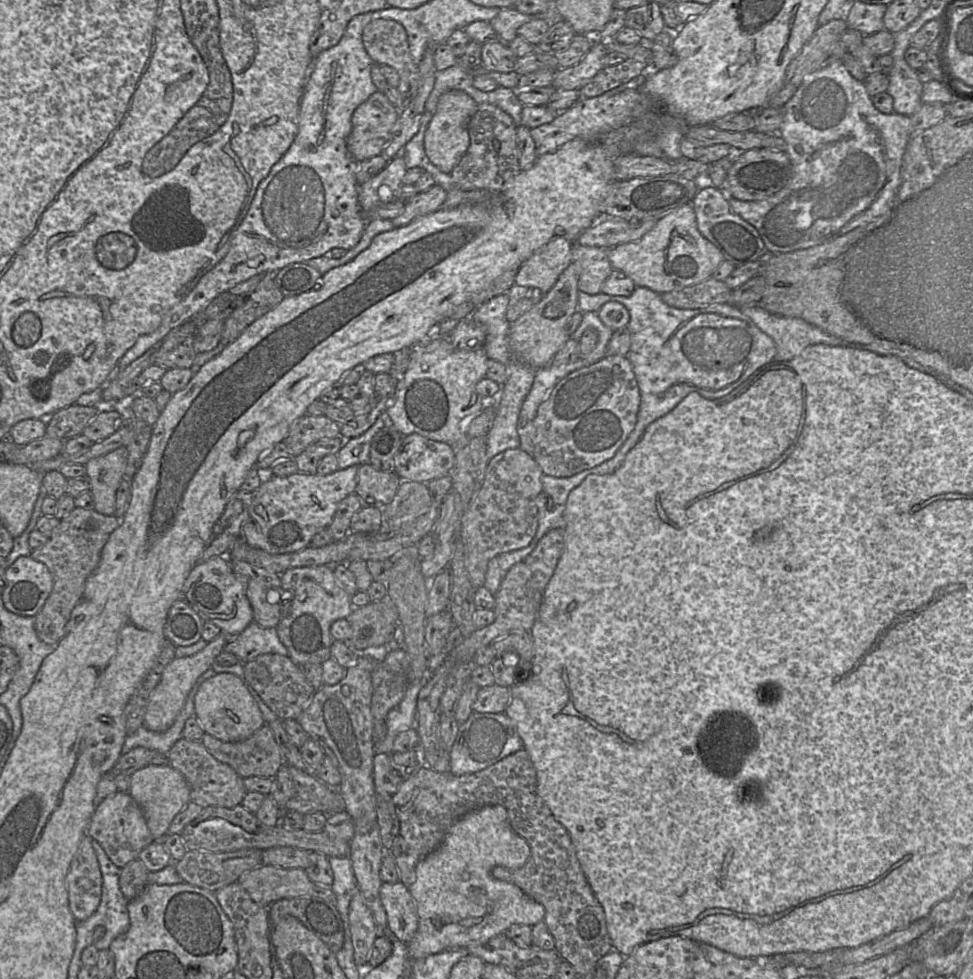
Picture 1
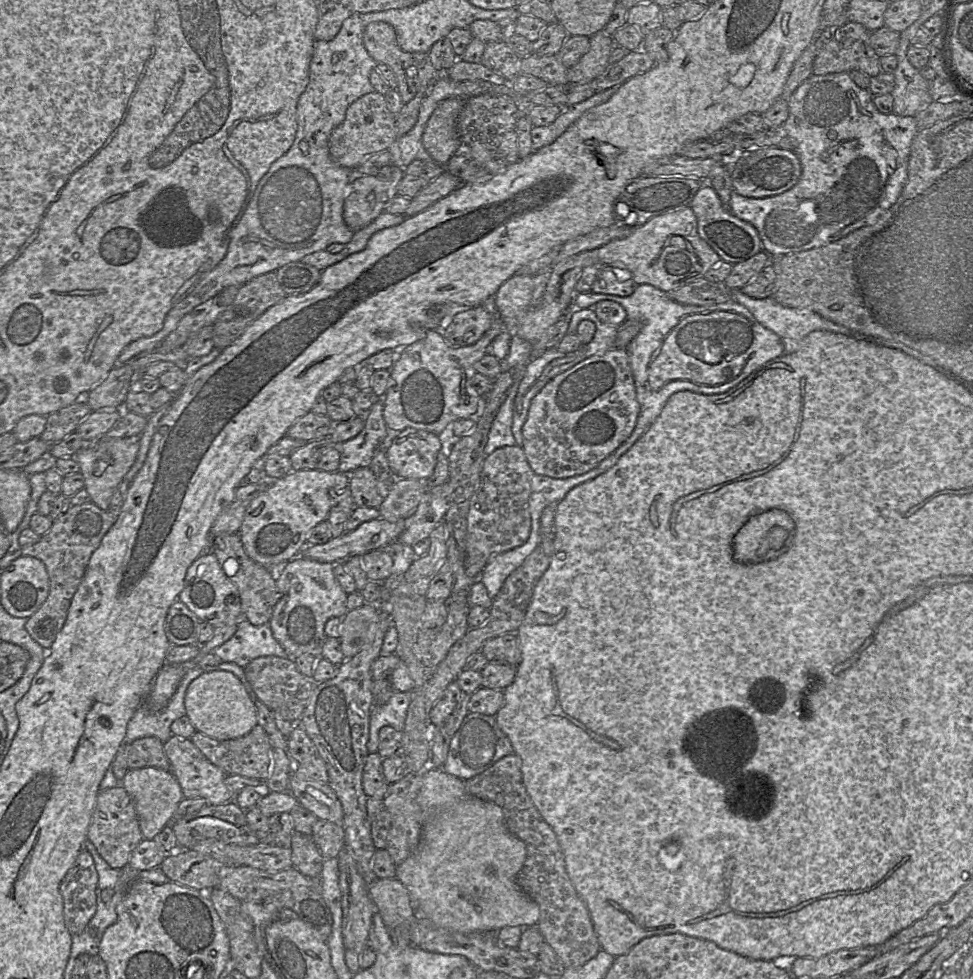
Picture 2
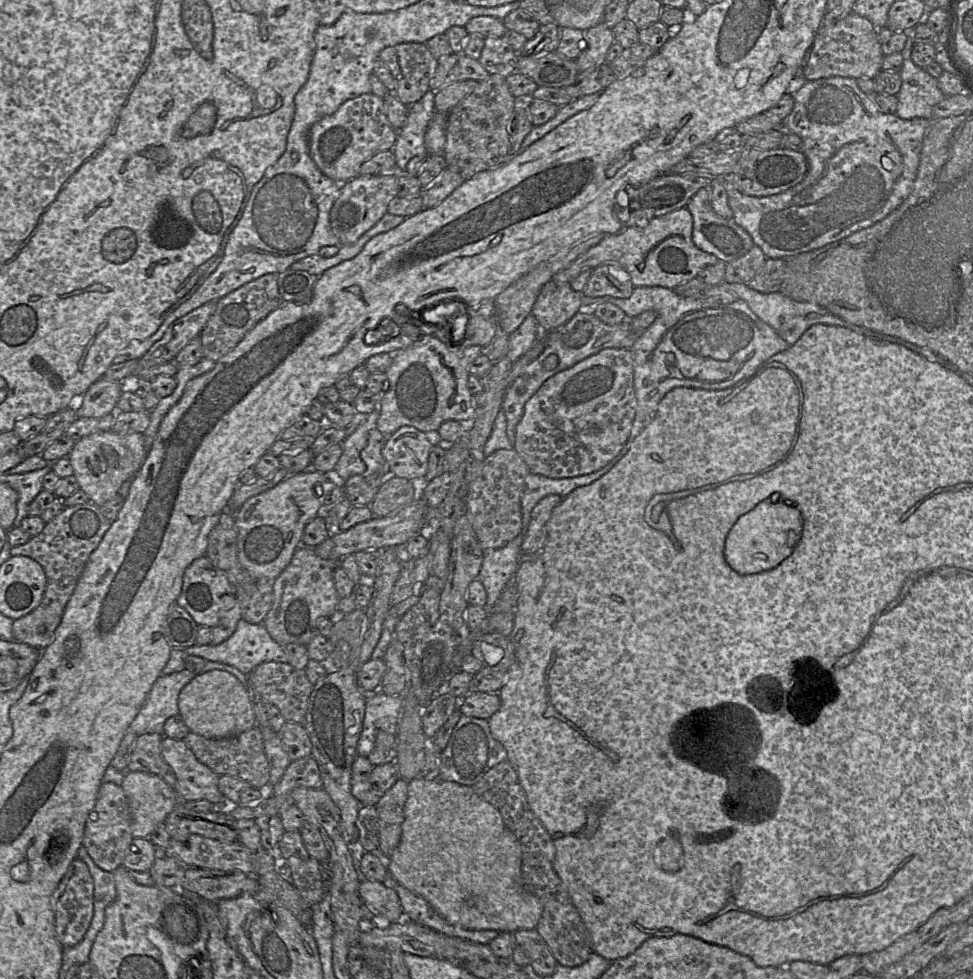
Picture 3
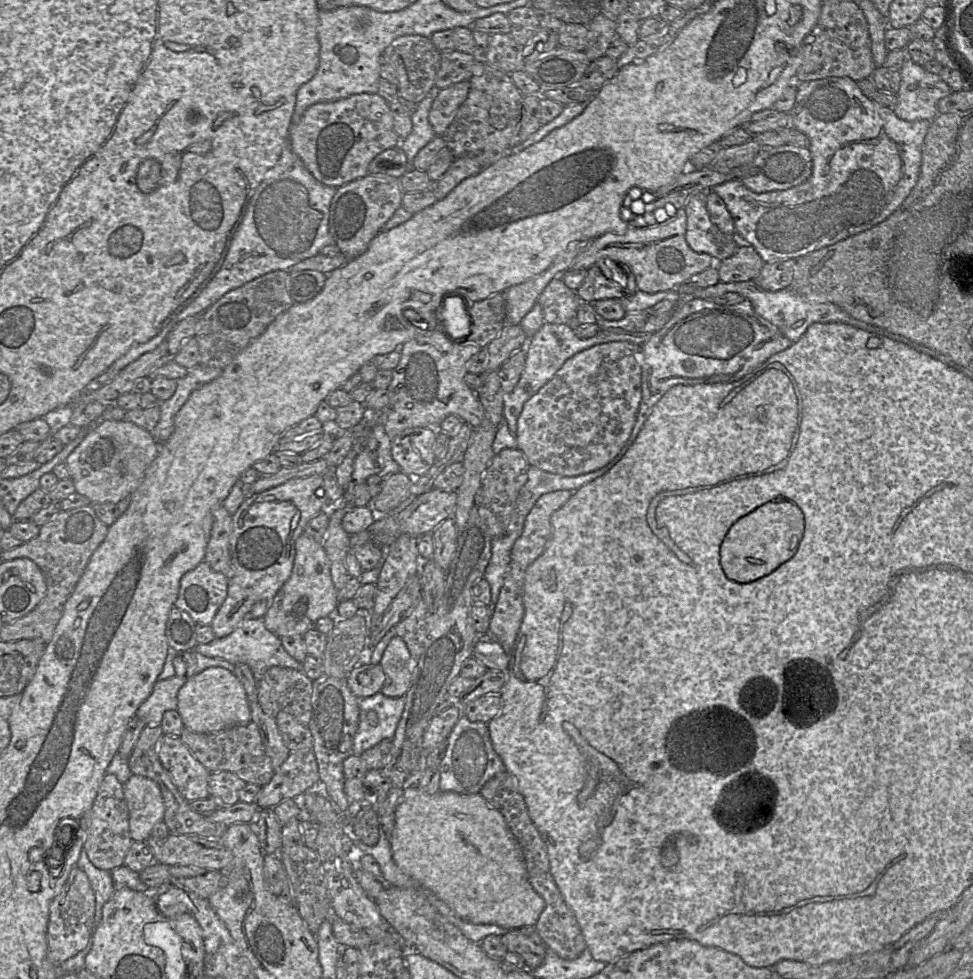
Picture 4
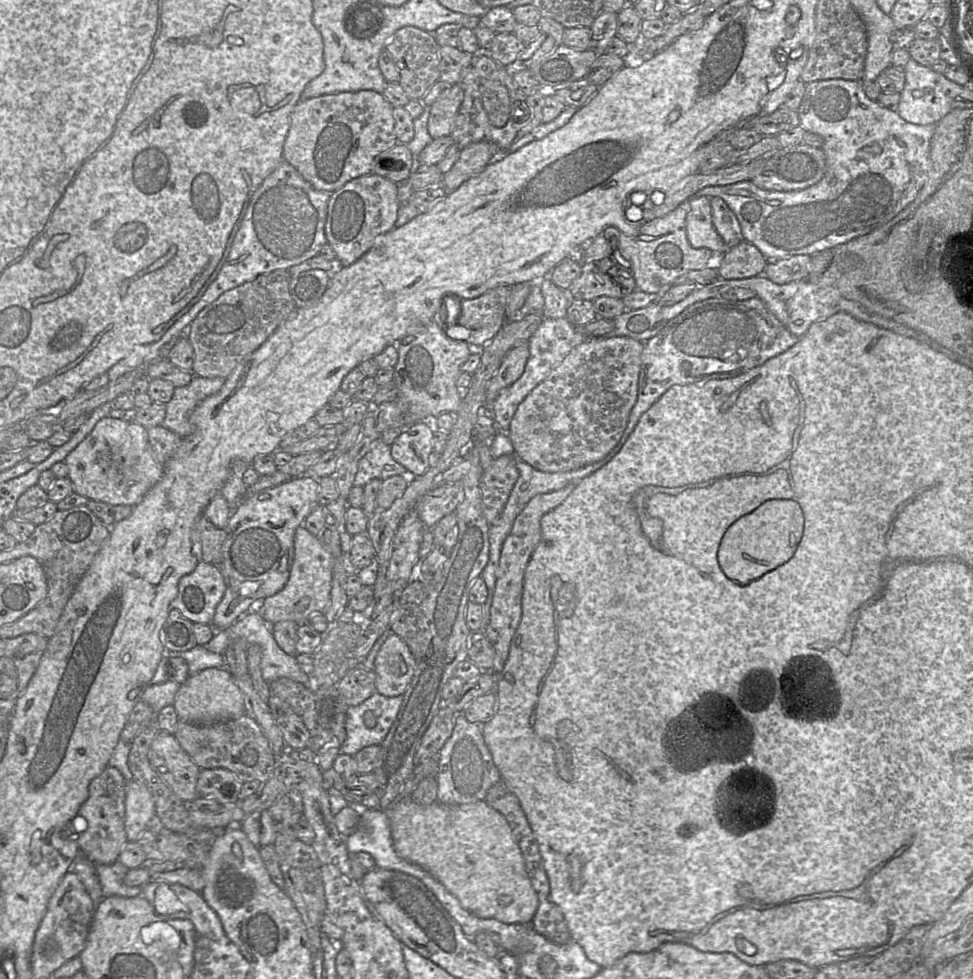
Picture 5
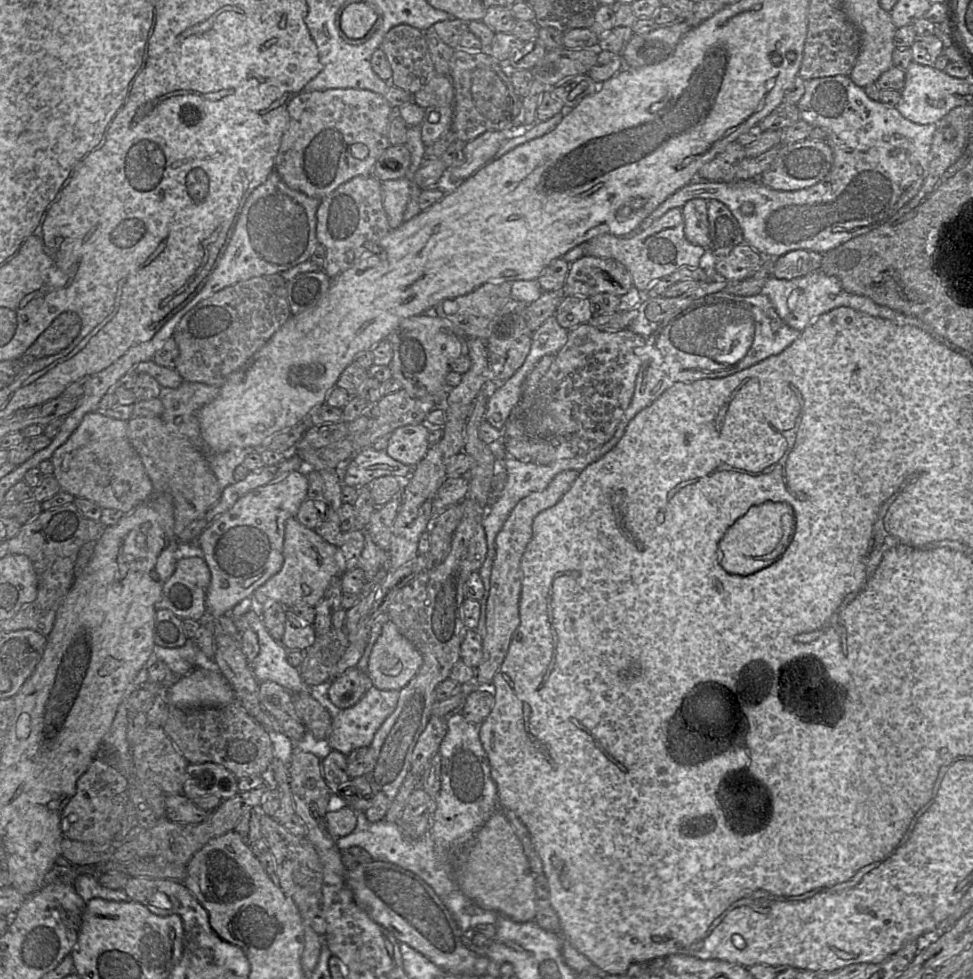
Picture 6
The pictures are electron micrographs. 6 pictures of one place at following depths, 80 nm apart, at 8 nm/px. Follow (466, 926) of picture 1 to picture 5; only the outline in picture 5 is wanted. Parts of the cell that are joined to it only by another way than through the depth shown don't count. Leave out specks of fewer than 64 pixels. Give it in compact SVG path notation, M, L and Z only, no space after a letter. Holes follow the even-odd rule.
M409 796L394 803L389 809L389 819L397 855L429 871L457 897L464 909L479 918L492 918L506 924L532 922L539 899L528 876L523 854L506 818L485 800L465 805L447 805L438 801L420 805Z

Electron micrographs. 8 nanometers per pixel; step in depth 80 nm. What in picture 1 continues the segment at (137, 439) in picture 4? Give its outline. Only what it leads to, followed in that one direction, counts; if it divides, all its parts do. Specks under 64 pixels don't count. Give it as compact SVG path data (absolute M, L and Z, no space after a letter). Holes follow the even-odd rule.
M121 446L85 464L90 481L94 509L104 515L115 515L116 493L125 477L128 465L128 450Z

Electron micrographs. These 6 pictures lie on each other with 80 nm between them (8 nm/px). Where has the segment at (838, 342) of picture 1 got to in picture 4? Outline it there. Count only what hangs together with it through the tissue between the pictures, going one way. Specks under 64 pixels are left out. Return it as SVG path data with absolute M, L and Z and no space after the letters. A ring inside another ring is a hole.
M753 280L742 282L719 281L715 285L708 286L703 289L697 289L697 291L691 295L694 295L694 298L711 300L725 294L726 292L736 292L745 297L745 299L748 299L751 302L754 311L758 315L775 325L779 331L792 342L796 342L806 332L807 328L811 324L817 322L841 322L861 329L861 320L852 317L836 304L831 302L814 302L808 300L789 288L777 291L767 291L759 287Z

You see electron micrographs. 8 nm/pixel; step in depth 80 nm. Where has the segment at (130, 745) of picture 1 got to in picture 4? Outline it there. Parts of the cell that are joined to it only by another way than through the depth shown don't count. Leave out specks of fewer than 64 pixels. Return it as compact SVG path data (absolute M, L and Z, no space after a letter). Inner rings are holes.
M173 676L166 680L157 680L149 697L140 705L136 717L142 720L145 726L156 727L161 725L163 714L168 710L177 710L178 692L187 681L186 676Z

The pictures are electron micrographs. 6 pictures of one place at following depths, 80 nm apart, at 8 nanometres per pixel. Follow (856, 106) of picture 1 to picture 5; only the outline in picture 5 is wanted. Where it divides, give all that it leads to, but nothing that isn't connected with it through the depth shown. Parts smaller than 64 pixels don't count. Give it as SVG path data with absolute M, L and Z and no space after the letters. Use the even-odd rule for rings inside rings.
M830 79L807 83L805 86L805 93L797 113L800 120L799 126L801 126L806 132L820 135L824 140L821 148L826 157L826 168L820 181L802 190L776 191L761 189L752 181L746 180L725 186L705 187L697 193L698 196L706 196L709 198L719 197L723 199L723 201L736 215L740 223L743 241L747 241L757 247L768 262L787 259L794 255L811 256L826 249L847 243L854 238L868 234L874 229L884 225L896 217L906 206L908 206L908 204L914 200L924 185L931 168L930 141L935 132L936 124L918 125L905 121L896 111L891 111L883 107L877 102L877 100L872 101L869 99L862 88L861 81Z

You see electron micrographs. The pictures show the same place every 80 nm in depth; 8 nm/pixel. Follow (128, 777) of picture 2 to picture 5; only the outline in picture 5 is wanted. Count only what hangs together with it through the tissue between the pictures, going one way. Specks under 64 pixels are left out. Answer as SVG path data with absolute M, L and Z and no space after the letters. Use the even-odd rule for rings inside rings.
M134 780L128 782L125 799L125 831L128 841L138 839L147 830L147 822L155 815L155 803L146 786Z

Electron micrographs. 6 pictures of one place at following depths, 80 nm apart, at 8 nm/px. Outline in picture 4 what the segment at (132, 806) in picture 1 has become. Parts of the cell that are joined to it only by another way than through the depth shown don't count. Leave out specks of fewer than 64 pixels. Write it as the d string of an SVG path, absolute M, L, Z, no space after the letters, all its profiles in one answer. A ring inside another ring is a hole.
M106 773L100 783L93 805L87 812L87 831L83 849L97 868L111 872L124 865L125 856L133 842L123 784L114 774Z

